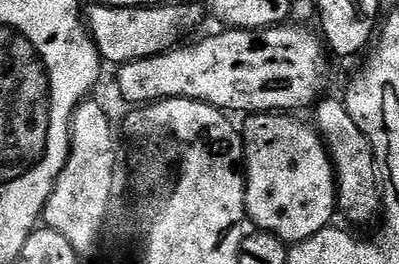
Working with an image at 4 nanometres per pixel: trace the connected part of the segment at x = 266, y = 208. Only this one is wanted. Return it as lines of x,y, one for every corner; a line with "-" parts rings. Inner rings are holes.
253,112
243,125
245,139
245,213
258,230
279,236
286,244
306,242
330,225
337,208
337,175
325,140
312,125
285,112

